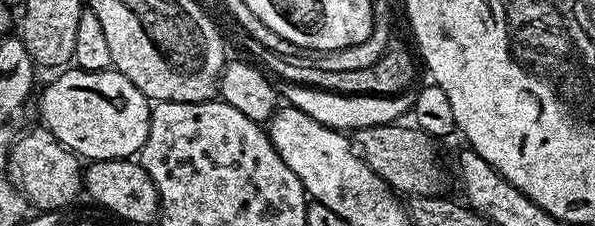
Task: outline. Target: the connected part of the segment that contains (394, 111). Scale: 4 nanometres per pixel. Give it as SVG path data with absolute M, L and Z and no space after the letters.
M284 83L279 91L288 105L305 112L307 116L312 116L313 120L317 120L318 123L325 124L327 127L340 132L354 132L365 127L396 123L403 118L401 116L405 112L410 113L414 109L418 94L418 91L413 88L395 96L338 94L294 83Z

